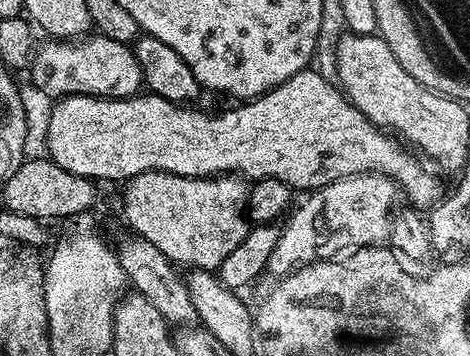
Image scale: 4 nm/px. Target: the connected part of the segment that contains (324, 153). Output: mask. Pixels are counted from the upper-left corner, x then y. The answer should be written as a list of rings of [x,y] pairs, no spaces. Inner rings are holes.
[[[315,68],[298,72],[260,97],[236,104],[233,110],[224,110],[221,114],[203,114],[200,110],[192,110],[196,108],[171,102],[151,92],[141,92],[131,98],[71,94],[53,106],[56,107],[48,118],[47,153],[53,162],[66,168],[66,172],[83,178],[127,180],[151,170],[165,170],[183,178],[235,174],[245,180],[273,178],[286,183],[293,191],[311,192],[346,176],[385,174],[393,178],[407,198],[409,196],[413,207],[431,207],[441,197],[439,184],[420,167],[421,159],[399,137],[385,132],[358,112],[358,108],[344,97],[339,85],[332,83],[331,86]]]

